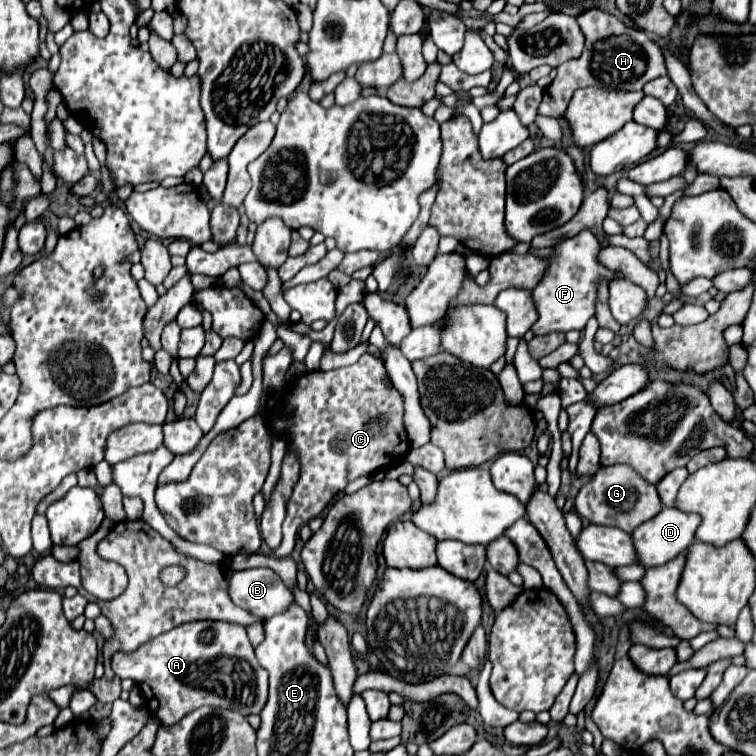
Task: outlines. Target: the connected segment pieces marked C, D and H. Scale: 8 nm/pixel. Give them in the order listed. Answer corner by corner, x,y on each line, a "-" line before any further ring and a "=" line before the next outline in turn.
366,353
360,357
358,363
350,367
340,367
332,371
314,371
306,373
302,379
296,381
296,387
292,387
292,393
288,393
282,403
278,405
280,409
272,409
270,413
270,423
272,429
284,437
288,437
290,445
298,449
300,453
300,465
302,473
300,479
294,487
294,493
288,501
288,513
284,519
284,539
278,549
272,549
270,557
272,559
284,559
292,553
298,529
306,525
312,517
320,515
322,509
330,503
330,499
344,491
344,487
354,481
360,475
370,475
378,469
388,469
398,465
400,457
406,455
408,451
408,437
406,429
402,423
402,397
396,389
390,389
384,385
386,371
384,365
380,363
378,357
=
662,509
654,519
638,525
630,537
634,537
634,553
638,553
638,565
648,569
648,567
658,567
668,561
672,561
678,553
682,553
692,541
694,533
700,525
700,517
694,513
684,513
678,509
=
590,9
578,17
578,23
586,35
586,47
580,59
566,61
558,67
556,79
544,91
544,99
540,103
540,115
548,115
554,119
564,119
566,105
572,93
580,87
602,87
602,89
624,89
624,91
640,91
648,81
666,75
666,63
662,49
638,31
636,27
622,25
616,17

